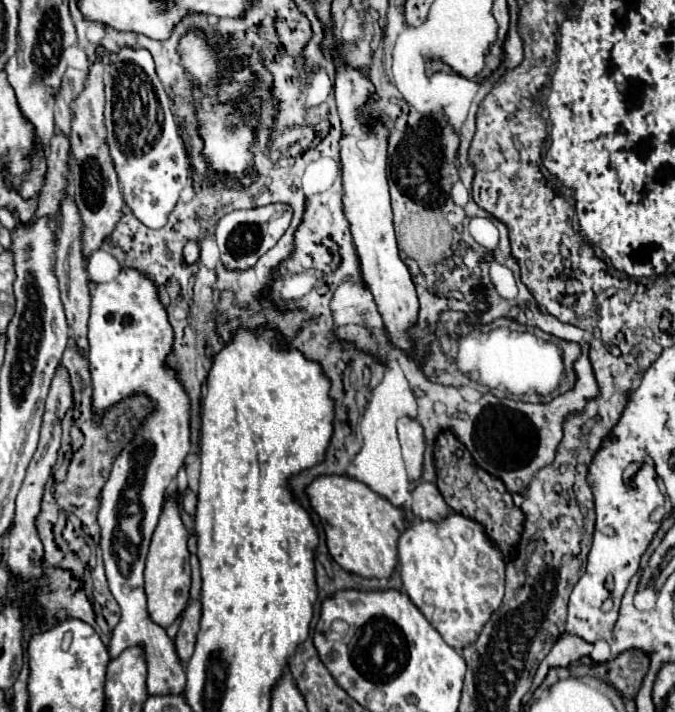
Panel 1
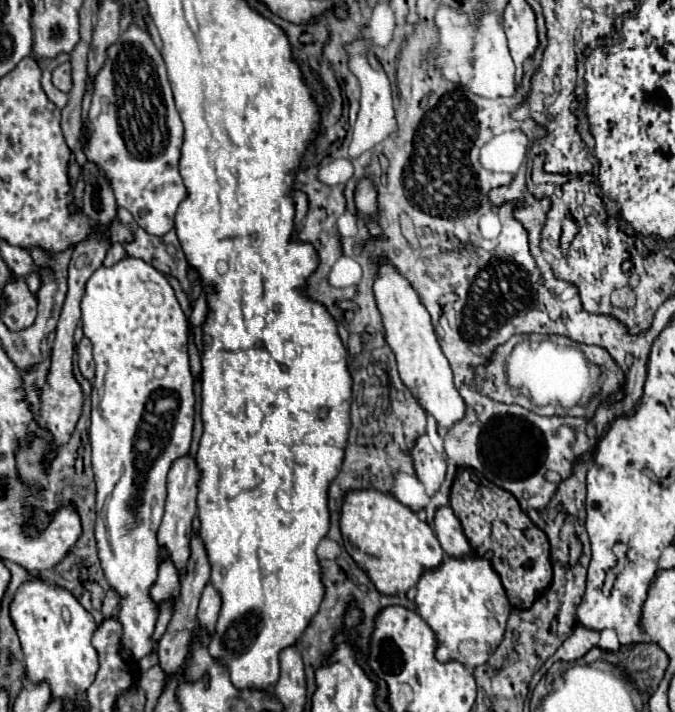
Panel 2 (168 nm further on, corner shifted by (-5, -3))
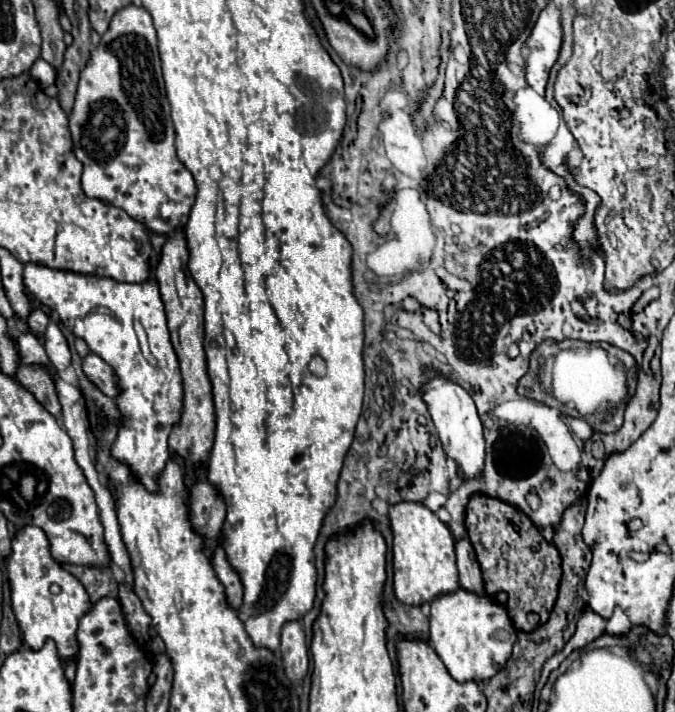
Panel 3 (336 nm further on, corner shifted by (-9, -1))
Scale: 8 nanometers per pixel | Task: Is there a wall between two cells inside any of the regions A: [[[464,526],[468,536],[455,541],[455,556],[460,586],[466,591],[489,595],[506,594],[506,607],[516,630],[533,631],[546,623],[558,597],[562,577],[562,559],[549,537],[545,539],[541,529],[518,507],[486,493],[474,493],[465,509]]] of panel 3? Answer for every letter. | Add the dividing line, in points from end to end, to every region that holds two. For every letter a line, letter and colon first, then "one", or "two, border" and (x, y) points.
A: two, border (468, 536), (476, 561), (480, 567), (484, 591)

